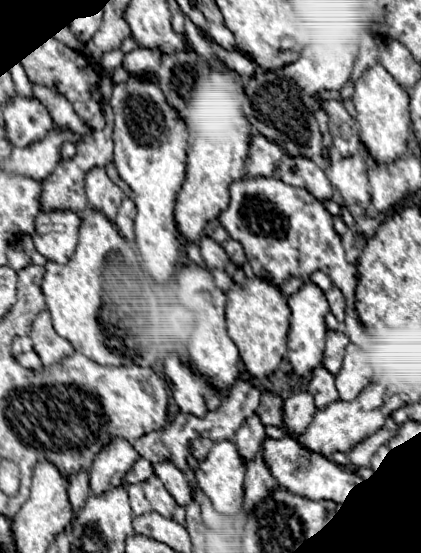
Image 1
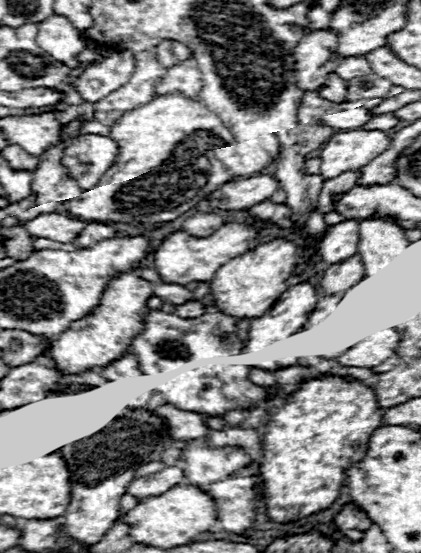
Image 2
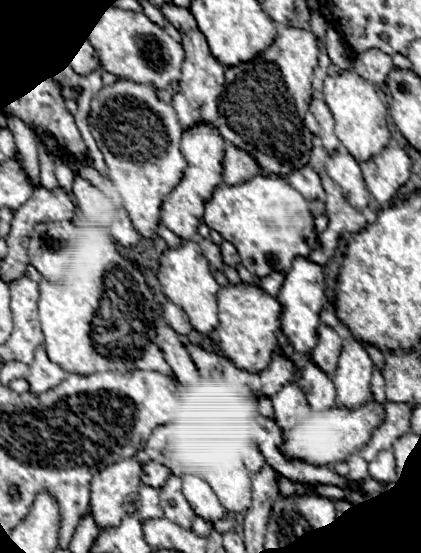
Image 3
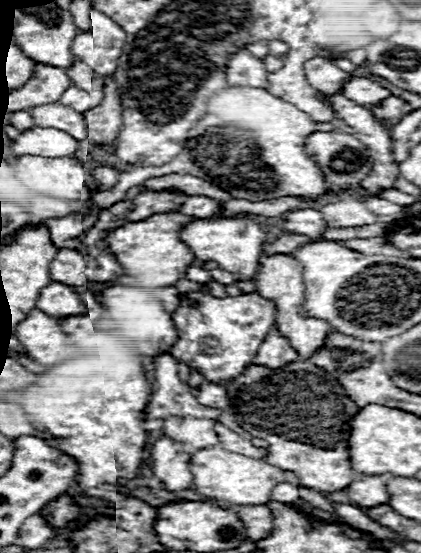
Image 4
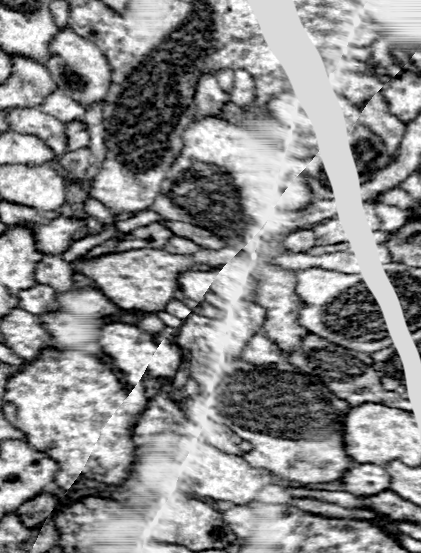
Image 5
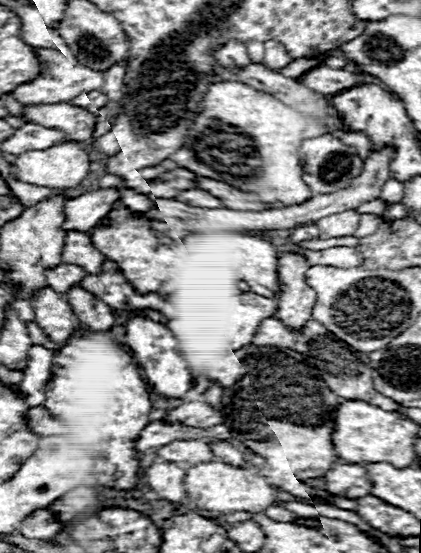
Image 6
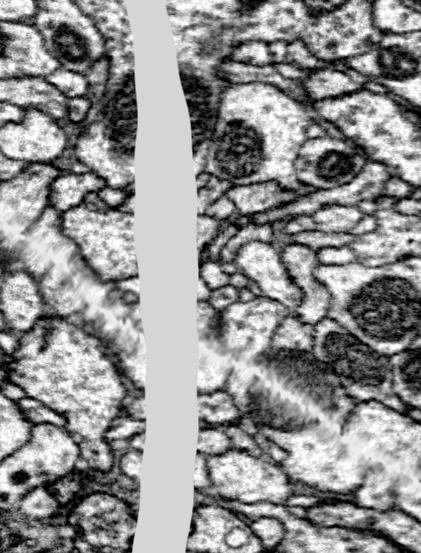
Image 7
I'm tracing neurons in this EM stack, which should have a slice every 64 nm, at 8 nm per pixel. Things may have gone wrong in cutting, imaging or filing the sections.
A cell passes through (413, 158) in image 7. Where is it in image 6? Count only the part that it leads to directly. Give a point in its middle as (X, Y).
(384, 120)

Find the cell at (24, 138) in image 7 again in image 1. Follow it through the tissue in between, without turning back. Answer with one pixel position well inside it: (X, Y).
(218, 475)

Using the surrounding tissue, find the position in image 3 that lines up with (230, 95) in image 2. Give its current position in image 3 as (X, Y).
(92, 394)

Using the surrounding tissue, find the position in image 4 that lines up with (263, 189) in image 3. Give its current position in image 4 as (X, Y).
(240, 363)

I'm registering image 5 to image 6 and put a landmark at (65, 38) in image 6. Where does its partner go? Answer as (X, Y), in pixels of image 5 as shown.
(47, 60)

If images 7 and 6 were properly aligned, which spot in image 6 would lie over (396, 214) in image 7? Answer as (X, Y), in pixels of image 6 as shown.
(396, 216)

